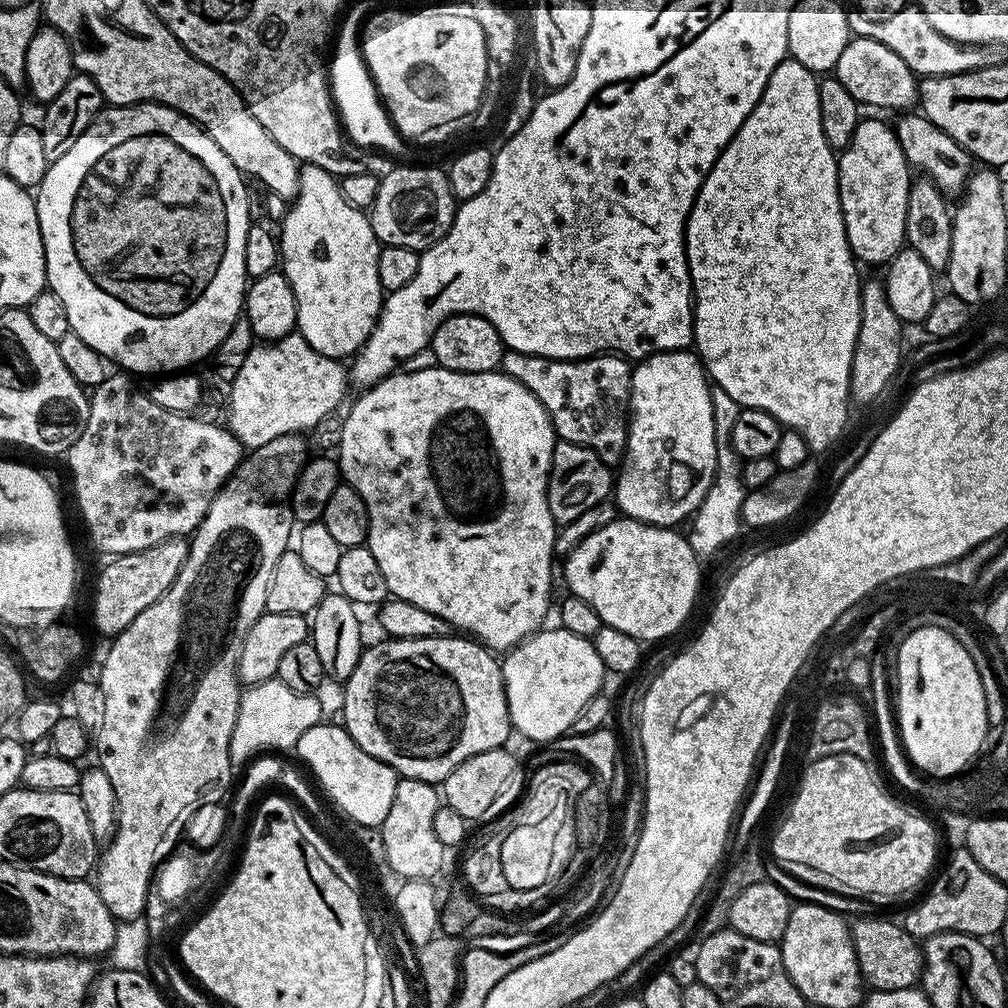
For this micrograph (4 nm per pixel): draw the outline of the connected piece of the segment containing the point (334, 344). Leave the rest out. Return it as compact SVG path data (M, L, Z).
M305 164L300 169L300 191L291 201L288 213L279 221L278 228L280 264L297 299L296 328L300 335L318 350L318 354L355 357L370 338L386 295L378 282L378 254L382 245L374 234L371 219L346 202L337 177L318 166Z

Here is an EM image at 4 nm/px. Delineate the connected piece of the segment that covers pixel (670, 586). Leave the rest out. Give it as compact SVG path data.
M617 518L602 526L602 530L594 530L594 534L582 538L563 561L567 591L582 598L582 602L590 602L590 606L598 610L601 625L622 630L622 634L630 634L635 640L660 640L678 631L691 614L692 603L700 592L701 561L688 544L687 535L680 533L679 536L676 532L679 531L675 527L660 528L657 524L627 518Z

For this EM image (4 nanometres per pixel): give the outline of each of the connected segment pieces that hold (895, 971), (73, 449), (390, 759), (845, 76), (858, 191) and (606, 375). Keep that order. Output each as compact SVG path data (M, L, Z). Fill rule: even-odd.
M852 920L850 924L854 954L858 958L860 976L869 989L878 992L902 990L913 987L922 976L922 948L917 937L904 929L899 923L892 920Z
M105 375L103 382L91 389L86 430L82 430L78 442L74 442L74 446L70 446L66 453L68 468L72 471L72 488L76 491L76 504L80 507L80 516L84 519L84 524L88 527L88 532L92 535L93 542L102 551L109 552L107 555L112 558L125 556L138 550L146 550L158 542L184 538L189 534L195 533L197 526L203 522L204 515L210 510L213 498L231 480L232 475L240 467L242 459L241 442L227 427L221 426L219 428L218 425L211 424L208 420L199 420L199 415L196 414L165 410L163 406L158 406L158 402L154 402L154 398L148 396L147 391L143 387L136 388L134 381L127 380L127 378L132 378L127 375L124 376Z
M460 634L381 641L373 648L363 649L354 672L342 684L342 727L366 754L389 764L401 777L439 785L466 758L509 743L508 735L513 735L514 729L508 713L502 664L483 644Z
M865 36L853 37L842 50L832 74L861 105L868 104L898 110L897 112L908 112L919 105L919 87L915 73L894 50L887 49L882 42Z
M861 119L854 138L839 153L836 169L846 238L852 255L861 265L891 264L906 244L907 196L914 181L895 131L880 120Z
M508 350L500 360L500 368L510 378L522 382L542 402L559 439L594 450L603 464L621 463L628 446L628 400L632 396L633 370L625 357L597 354L585 356L583 360L555 360Z

